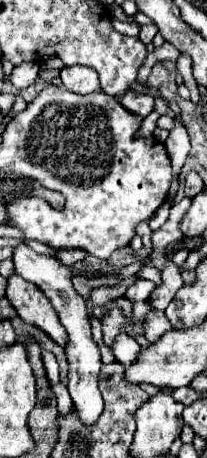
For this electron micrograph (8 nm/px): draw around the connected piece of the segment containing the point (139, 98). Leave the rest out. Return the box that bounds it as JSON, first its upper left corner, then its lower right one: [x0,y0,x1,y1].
[119,90,155,116]

